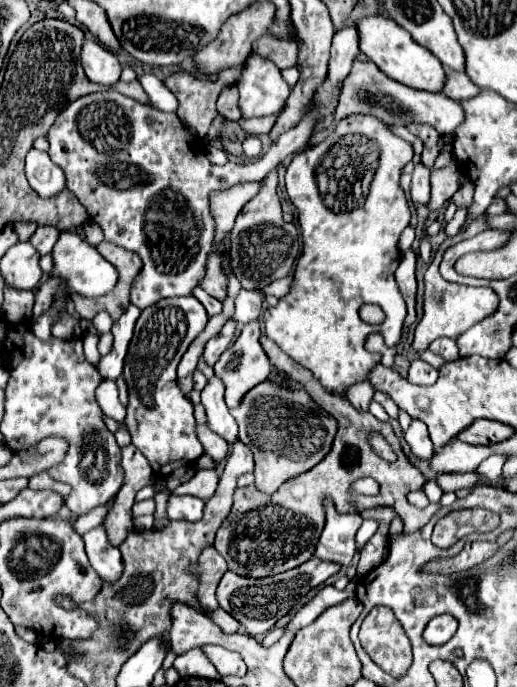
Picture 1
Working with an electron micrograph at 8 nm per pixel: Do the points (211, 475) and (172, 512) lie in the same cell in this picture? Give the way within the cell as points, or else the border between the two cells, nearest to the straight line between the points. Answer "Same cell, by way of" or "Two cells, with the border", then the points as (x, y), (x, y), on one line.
Two cells, with the border (172, 493), (179, 496), (196, 496), (197, 498), (201, 498), (201, 500), (206, 501)

